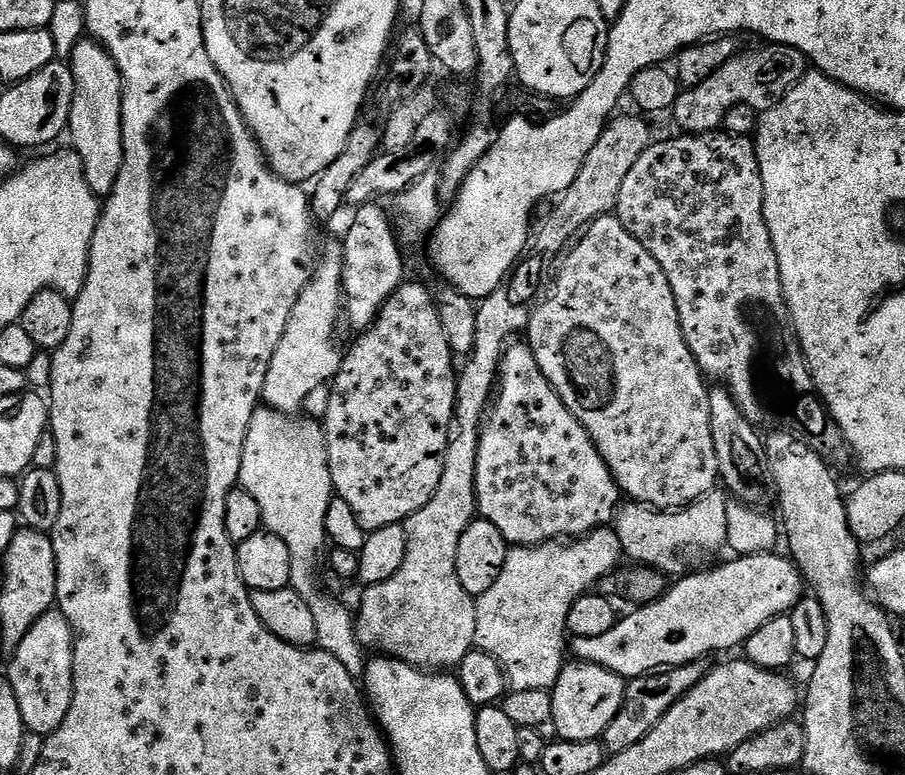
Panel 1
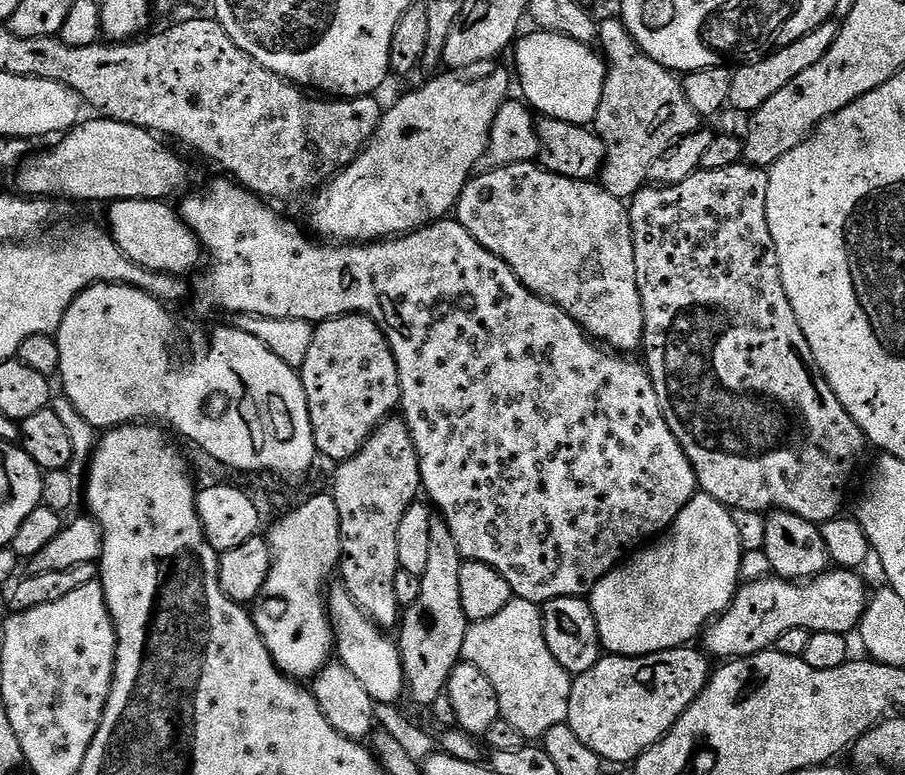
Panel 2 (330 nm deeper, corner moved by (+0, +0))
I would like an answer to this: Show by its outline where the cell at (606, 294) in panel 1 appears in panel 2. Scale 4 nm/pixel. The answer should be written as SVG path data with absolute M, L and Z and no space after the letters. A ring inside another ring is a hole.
M529 162L484 170L473 175L462 190L460 201L456 203L454 209L454 216L482 247L490 250L498 258L502 258L502 262L506 262L510 266L510 270L514 270L514 274L532 291L532 295L540 296L542 299L550 301L551 304L557 304L562 311L570 314L570 318L574 318L574 322L580 324L580 327L588 333L591 339L620 354L636 354L641 351L644 342L644 311L642 310L640 291L636 285L634 242L628 217L628 204L625 201L611 196L599 183L590 180L572 180L569 176L559 176L556 172L549 172L539 163Z

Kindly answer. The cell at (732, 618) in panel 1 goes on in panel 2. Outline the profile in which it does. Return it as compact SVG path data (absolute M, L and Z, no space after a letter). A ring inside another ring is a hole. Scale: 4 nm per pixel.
M829 570L803 582L781 580L768 574L765 580L752 580L737 587L732 604L704 629L702 648L709 657L721 656L719 659L727 662L769 651L786 630L804 628L810 634L848 634L864 617L869 599L870 592L864 589L863 578L852 570Z

